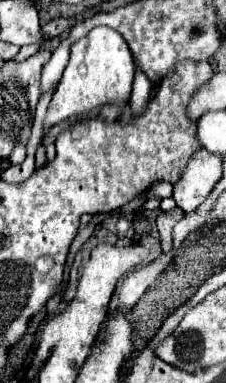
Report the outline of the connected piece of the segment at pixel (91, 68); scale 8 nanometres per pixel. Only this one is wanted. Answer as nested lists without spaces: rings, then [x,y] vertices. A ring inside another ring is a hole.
[[[107,26],[93,28],[85,38],[73,44],[71,58],[69,58],[69,74],[63,74],[43,120],[43,132],[49,132],[49,128],[69,116],[81,116],[89,114],[91,110],[117,102],[127,104],[133,84],[133,72],[135,72],[135,60],[133,54],[125,42],[125,38]]]

